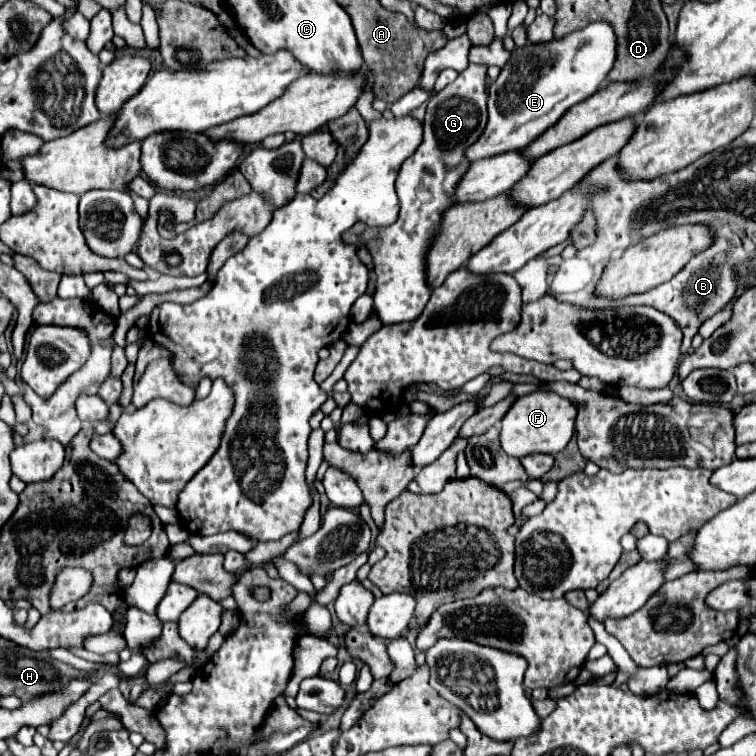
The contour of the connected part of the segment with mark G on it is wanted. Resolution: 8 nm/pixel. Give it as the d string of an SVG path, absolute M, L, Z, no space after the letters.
M469 63L459 77L445 89L437 91L429 103L423 121L423 141L417 151L403 163L397 175L397 195L401 203L399 219L385 229L367 229L363 239L369 253L373 255L377 273L375 313L385 323L415 321L425 303L429 301L431 289L425 283L425 251L439 225L441 213L453 201L453 189L457 179L469 161L463 157L465 147L475 143L487 123L487 89L485 89L487 67Z

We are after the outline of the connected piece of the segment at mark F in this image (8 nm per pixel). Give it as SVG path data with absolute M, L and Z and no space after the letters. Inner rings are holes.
M539 389L529 395L523 395L511 405L511 409L499 423L501 447L511 457L523 457L529 453L559 453L573 437L575 417L575 405L557 393Z

